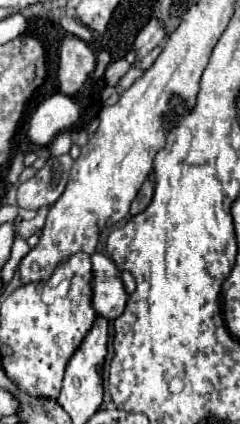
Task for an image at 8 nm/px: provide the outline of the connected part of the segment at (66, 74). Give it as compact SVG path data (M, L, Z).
M66 35L60 43L60 91L74 95L96 67L96 53L86 41Z

